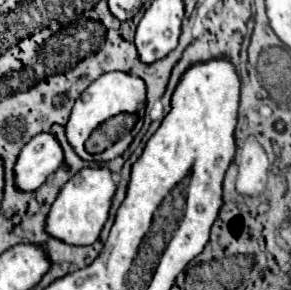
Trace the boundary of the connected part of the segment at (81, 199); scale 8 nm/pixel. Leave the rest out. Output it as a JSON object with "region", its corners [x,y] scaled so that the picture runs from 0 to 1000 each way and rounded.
{"region":[[[371,579],[275,586],[247,621],[234,621],[220,634],[192,697],[179,703],[165,752],[158,752],[165,807],[179,807],[234,841],[254,841],[254,848],[302,848],[302,841],[330,834],[344,814],[344,793],[357,786],[357,772],[371,759],[392,669],[399,669],[399,628]]]}

